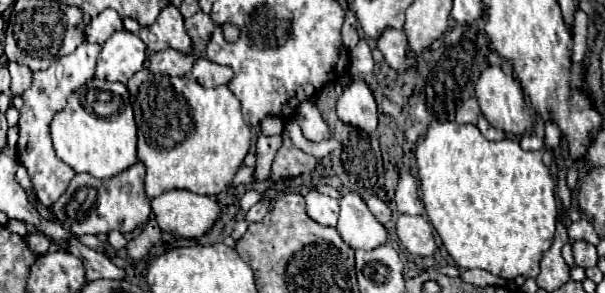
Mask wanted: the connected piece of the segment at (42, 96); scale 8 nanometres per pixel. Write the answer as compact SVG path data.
M81 43L71 55L65 55L45 71L37 71L33 75L31 87L23 93L23 107L21 107L21 119L19 119L19 143L17 143L17 159L27 169L33 193L41 201L41 205L51 207L61 193L65 193L69 181L73 179L75 171L65 165L53 151L51 135L49 135L49 123L53 117L65 109L69 93L77 91L81 85L85 85L89 79L95 77L95 65L97 65L97 53L101 53L101 45L97 43Z

